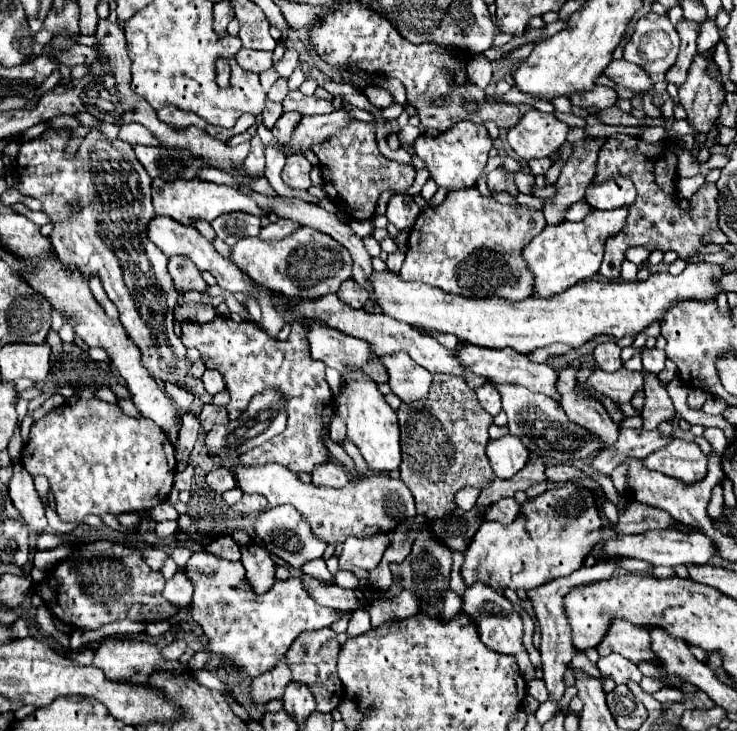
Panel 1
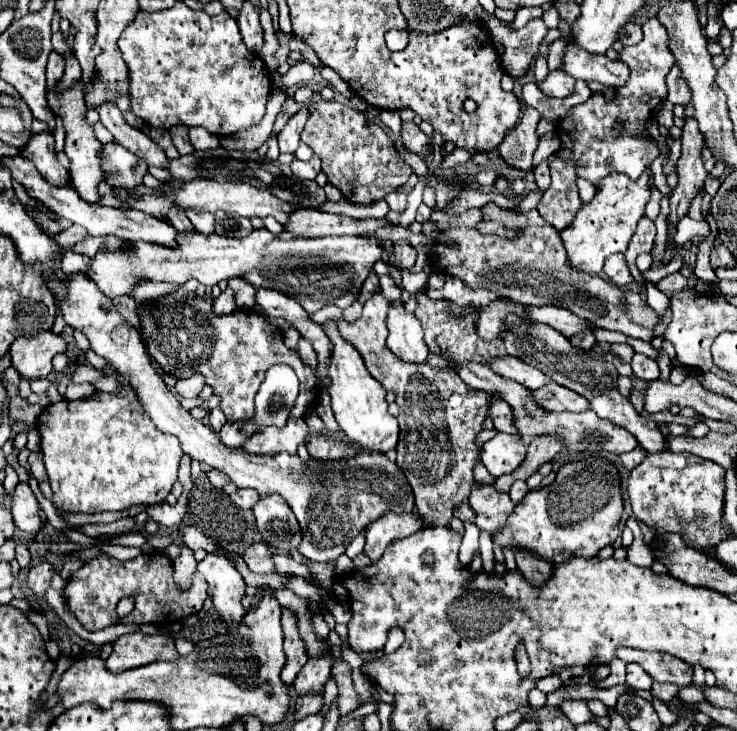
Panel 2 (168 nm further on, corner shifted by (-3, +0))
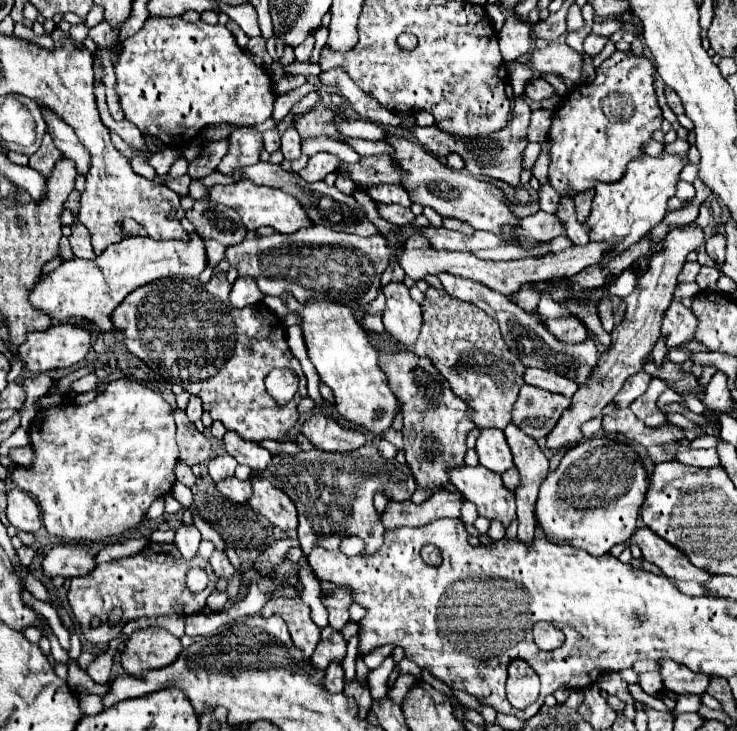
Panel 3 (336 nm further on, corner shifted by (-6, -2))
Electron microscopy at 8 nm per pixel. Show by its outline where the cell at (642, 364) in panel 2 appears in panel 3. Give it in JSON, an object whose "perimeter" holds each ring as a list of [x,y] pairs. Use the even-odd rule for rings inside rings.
{"perimeter":[[[644,369],[638,371],[636,375],[630,375],[630,379],[626,379],[626,383],[622,385],[620,393],[614,397],[614,403],[618,403],[618,407],[628,407],[634,399],[638,399],[640,395],[646,393],[650,379],[652,379],[652,375],[646,373]]]}

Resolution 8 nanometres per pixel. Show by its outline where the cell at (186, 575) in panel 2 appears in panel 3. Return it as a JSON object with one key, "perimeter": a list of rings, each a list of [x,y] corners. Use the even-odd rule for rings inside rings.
{"perimeter":[[[180,525],[176,531],[176,537],[174,537],[174,545],[180,549],[180,553],[186,561],[194,559],[198,545],[200,545],[200,531],[196,527]]]}

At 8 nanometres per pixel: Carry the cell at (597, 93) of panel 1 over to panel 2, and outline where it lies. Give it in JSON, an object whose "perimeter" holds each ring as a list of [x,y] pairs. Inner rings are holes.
{"perimeter":[[[557,69],[557,71],[551,71],[545,81],[537,83],[537,87],[549,97],[563,99],[563,97],[569,97],[573,93],[573,77],[569,77]]]}

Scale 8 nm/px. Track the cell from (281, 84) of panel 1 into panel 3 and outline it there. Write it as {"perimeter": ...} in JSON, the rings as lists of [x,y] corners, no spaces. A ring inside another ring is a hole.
{"perimeter":[[[240,127],[230,133],[228,141],[230,141],[228,153],[222,157],[220,165],[216,167],[220,173],[232,175],[232,171],[238,167],[258,163],[260,153],[264,149],[260,131],[256,131],[254,127]]]}

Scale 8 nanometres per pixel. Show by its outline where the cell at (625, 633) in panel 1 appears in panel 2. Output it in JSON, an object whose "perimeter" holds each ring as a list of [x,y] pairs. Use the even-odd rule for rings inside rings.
{"perimeter":[[[621,647],[617,649],[617,657],[625,663],[637,663],[641,665],[655,681],[659,683],[673,683],[677,687],[691,685],[691,665],[679,661],[677,657],[671,657],[669,653],[643,653],[639,649]]]}

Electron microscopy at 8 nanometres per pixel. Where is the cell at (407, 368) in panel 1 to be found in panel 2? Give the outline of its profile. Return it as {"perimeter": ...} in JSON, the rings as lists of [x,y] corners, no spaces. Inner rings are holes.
{"perimeter":[[[389,305],[387,311],[387,347],[407,363],[425,363],[427,345],[423,341],[423,329],[413,311],[407,311],[405,305]]]}

